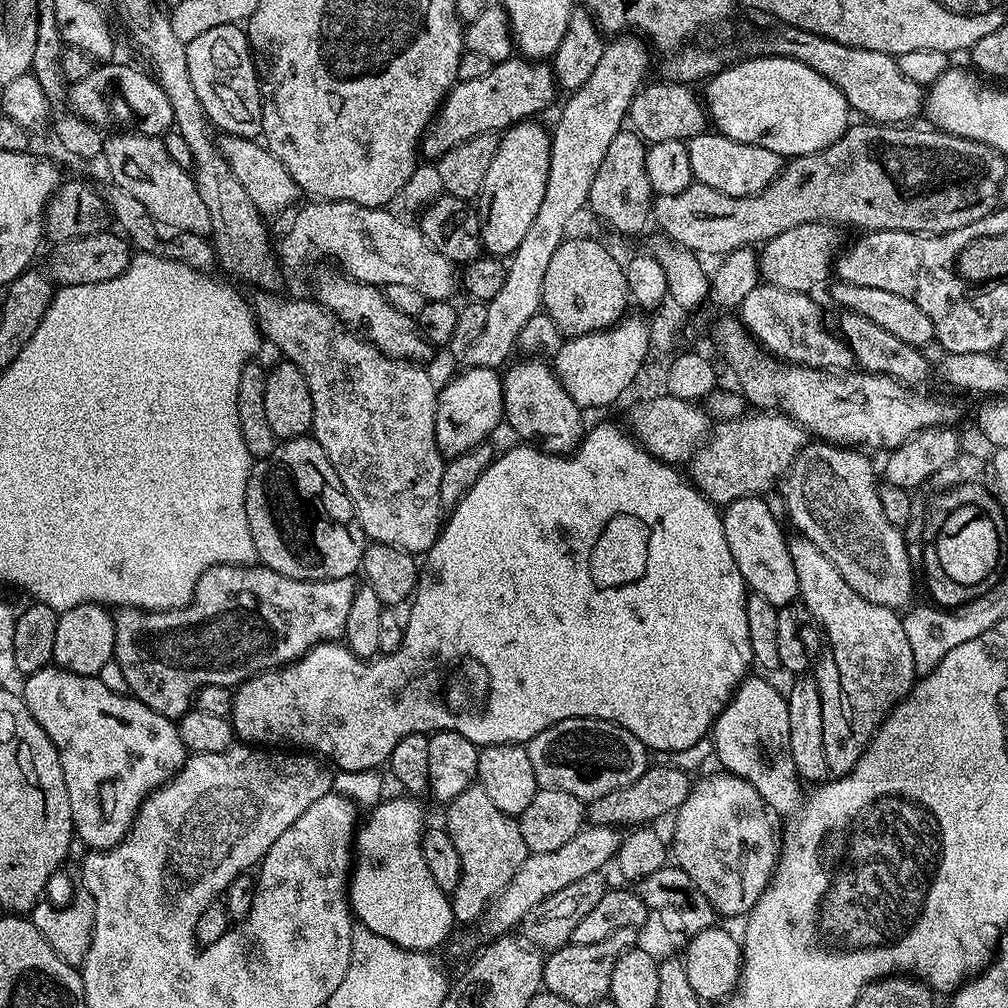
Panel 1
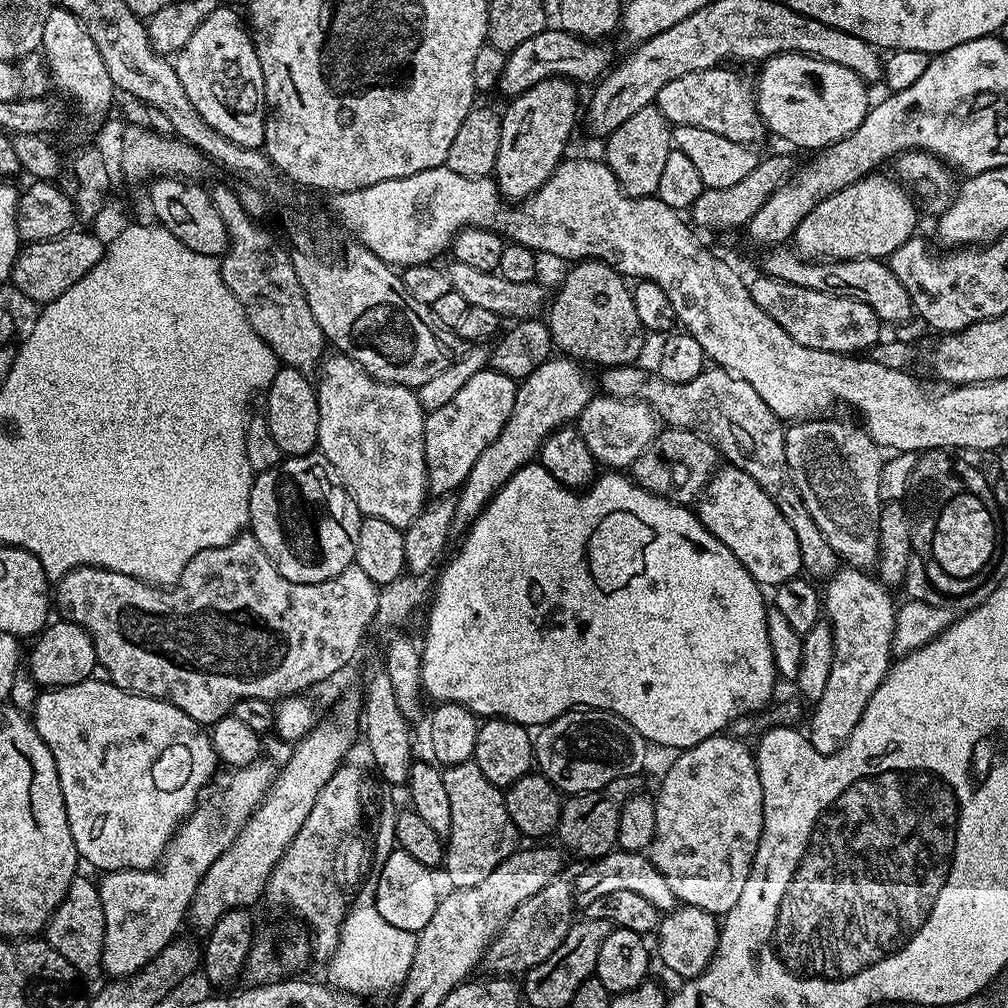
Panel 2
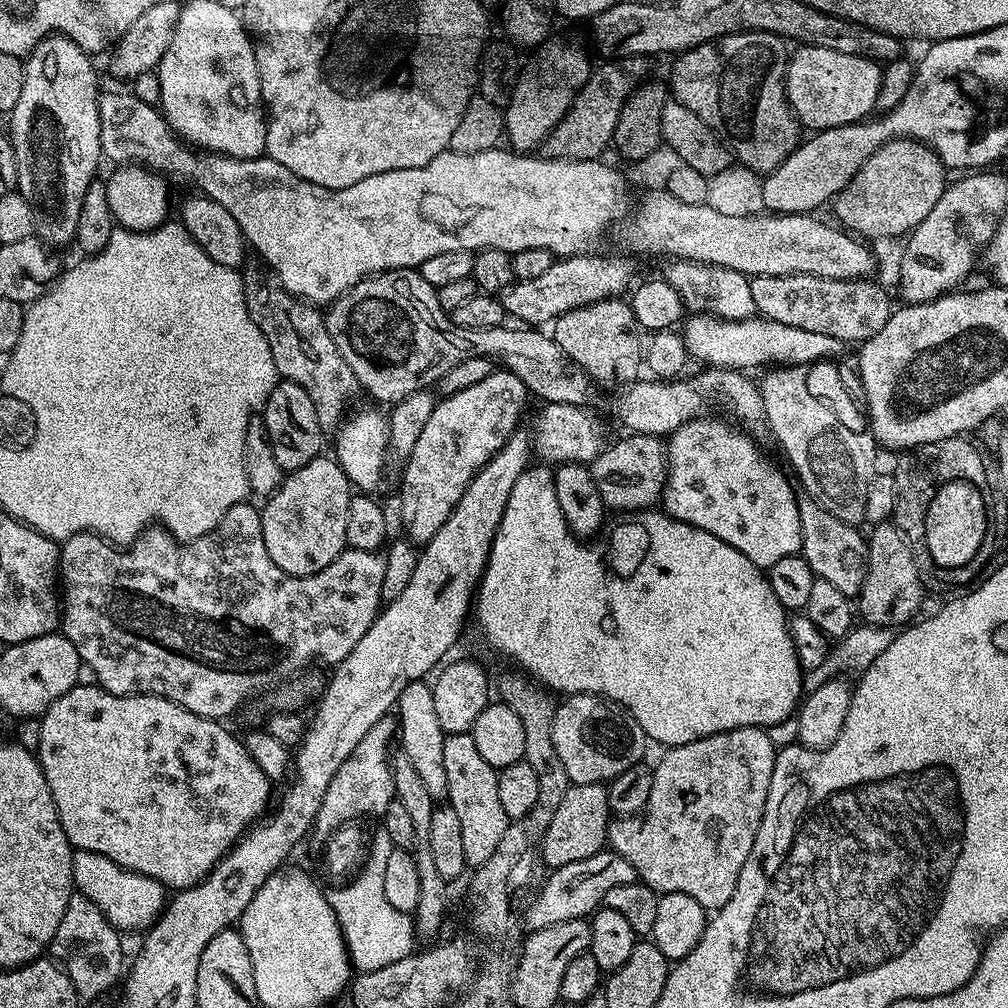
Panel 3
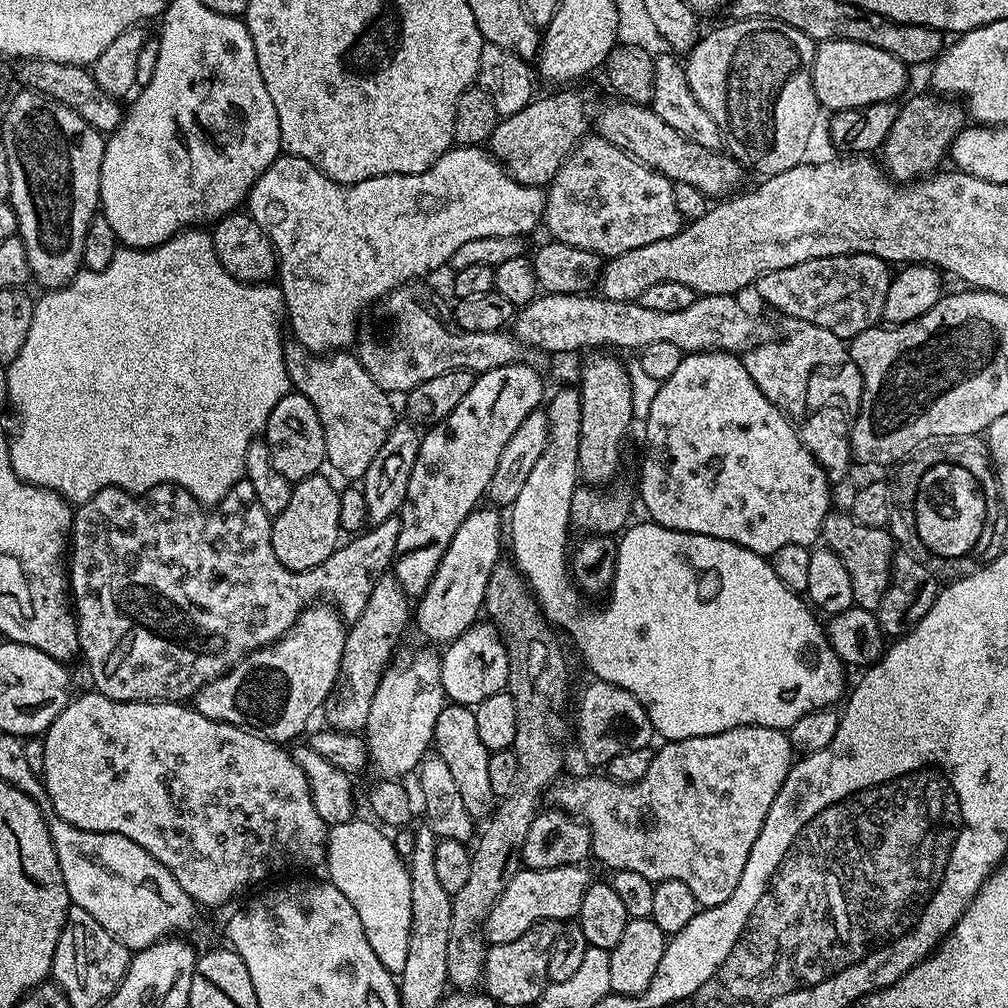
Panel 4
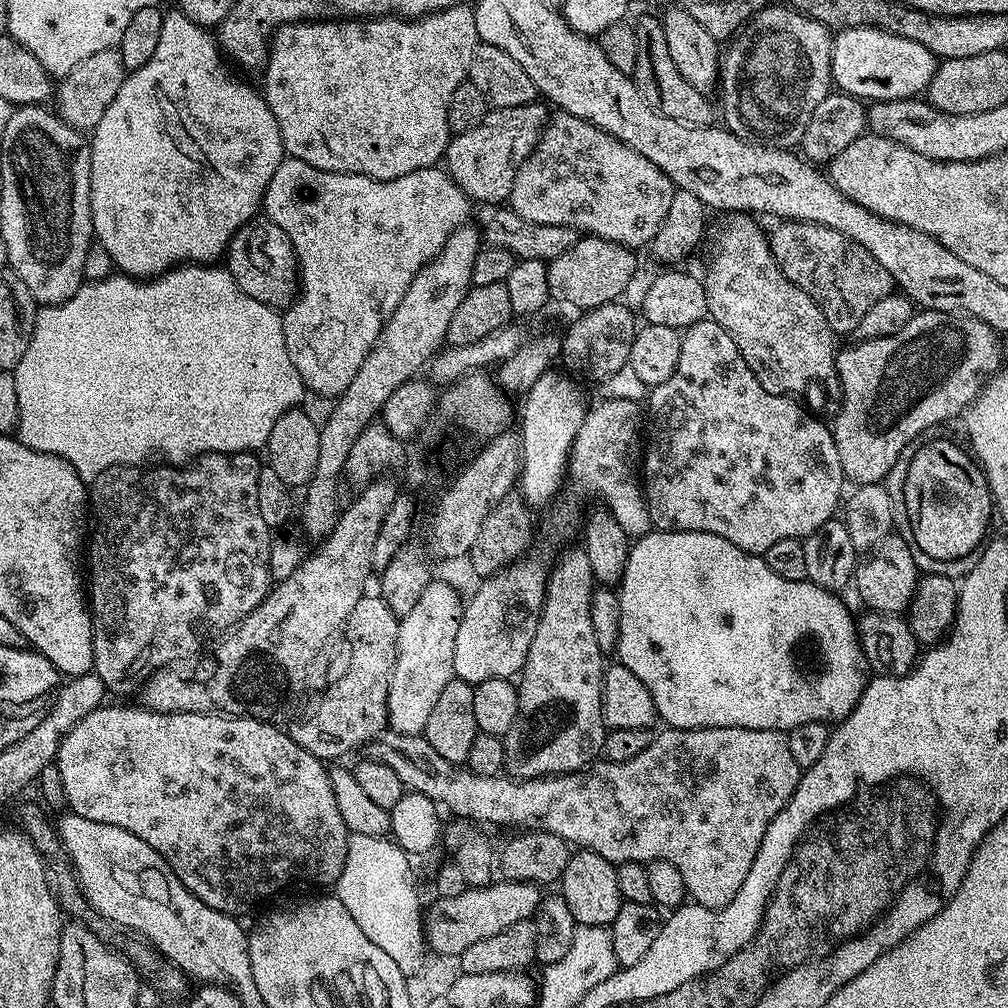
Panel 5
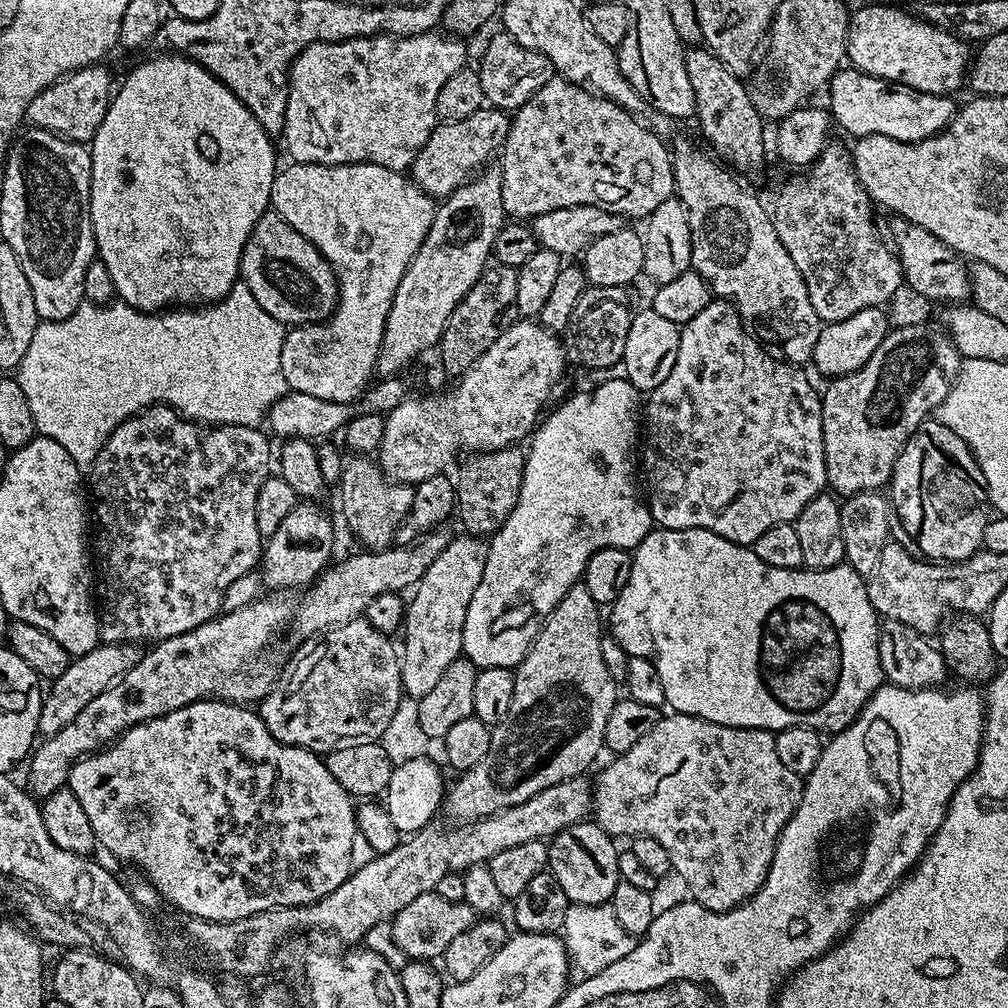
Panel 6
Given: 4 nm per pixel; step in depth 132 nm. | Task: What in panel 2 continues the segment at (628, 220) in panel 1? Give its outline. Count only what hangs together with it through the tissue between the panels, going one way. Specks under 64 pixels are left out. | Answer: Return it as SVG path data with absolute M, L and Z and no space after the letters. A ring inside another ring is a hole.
M655 103L642 106L638 114L630 114L618 130L614 130L606 138L608 144L602 153L608 169L614 174L616 181L629 196L655 196L658 181L662 179L662 169L666 163L666 154L674 151L672 142L673 125L662 114Z

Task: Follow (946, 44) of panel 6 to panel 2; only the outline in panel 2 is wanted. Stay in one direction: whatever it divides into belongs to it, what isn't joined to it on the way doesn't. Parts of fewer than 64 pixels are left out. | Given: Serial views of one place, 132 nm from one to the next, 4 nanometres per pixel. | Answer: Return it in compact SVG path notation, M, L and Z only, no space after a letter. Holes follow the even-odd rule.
M783 52L781 56L772 56L763 61L760 77L754 80L756 89L756 108L760 112L760 118L764 121L764 127L769 133L781 136L788 144L796 148L812 148L819 150L830 144L838 143L846 138L866 118L870 107L868 100L869 85L861 76L854 74L846 66L838 66L838 62L826 62L816 56L804 56L801 52Z

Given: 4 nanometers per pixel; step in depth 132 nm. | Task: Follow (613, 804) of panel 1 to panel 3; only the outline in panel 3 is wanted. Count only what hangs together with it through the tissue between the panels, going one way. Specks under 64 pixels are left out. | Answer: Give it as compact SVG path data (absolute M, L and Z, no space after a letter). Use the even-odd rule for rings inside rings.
M569 783L566 794L554 810L554 819L546 829L546 838L542 838L540 859L549 869L570 866L570 862L582 862L590 854L605 851L608 844L608 826L610 809L608 790L604 784Z

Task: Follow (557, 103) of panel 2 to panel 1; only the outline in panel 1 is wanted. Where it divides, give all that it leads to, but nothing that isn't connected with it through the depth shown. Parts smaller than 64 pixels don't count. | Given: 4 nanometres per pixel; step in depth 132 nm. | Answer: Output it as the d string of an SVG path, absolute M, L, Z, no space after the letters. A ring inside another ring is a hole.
M525 118L500 136L498 154L494 154L494 162L490 162L490 170L486 170L486 182L482 182L478 197L482 209L480 237L484 252L493 258L511 257L518 246L522 246L522 238L526 238L534 218L538 218L538 206L542 206L546 194L552 137L547 127L544 129L536 122Z

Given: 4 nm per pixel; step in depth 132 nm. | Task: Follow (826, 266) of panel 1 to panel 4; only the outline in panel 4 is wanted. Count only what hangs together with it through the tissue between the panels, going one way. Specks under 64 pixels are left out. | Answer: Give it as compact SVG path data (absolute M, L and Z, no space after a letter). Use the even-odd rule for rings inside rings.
M939 94L912 96L896 109L894 126L882 145L882 167L893 180L911 182L933 175L949 155L952 140L966 124L966 113L959 103L949 102Z

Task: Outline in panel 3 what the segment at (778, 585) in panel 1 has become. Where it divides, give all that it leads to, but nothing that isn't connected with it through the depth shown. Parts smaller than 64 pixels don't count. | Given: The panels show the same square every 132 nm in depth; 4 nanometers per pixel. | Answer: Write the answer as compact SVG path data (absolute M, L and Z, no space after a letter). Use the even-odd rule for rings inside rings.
M708 419L686 422L667 437L668 477L664 483L663 511L673 520L681 520L698 530L706 530L706 534L714 534L714 538L722 538L726 546L734 546L738 554L746 554L746 558L762 570L774 566L781 558L797 555L802 546L802 526L796 501L798 492L793 481L788 481L783 470L775 468L760 453L759 446L746 433L731 428L736 426L727 419Z

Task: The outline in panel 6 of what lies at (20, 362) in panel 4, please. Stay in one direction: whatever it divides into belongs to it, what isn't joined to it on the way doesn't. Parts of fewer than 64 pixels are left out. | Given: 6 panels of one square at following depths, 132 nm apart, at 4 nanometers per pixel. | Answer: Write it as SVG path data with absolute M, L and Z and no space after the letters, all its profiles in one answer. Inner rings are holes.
M237 282L221 300L207 306L180 306L175 310L139 312L137 308L131 308L123 302L109 302L105 305L85 302L78 310L74 310L74 314L70 314L70 318L37 323L34 338L30 338L30 347L26 350L23 360L16 370L16 379L22 386L23 394L34 415L37 433L58 442L70 454L76 465L88 468L97 457L98 450L108 440L110 433L122 421L128 420L155 404L167 404L185 419L206 423L210 426L228 424L257 427L267 417L272 405L287 395L289 391L288 383L283 377L281 362L282 342L285 335L285 325L280 324L270 314L266 314L266 310L262 310L262 306L258 306L258 298L254 298L254 294L250 294L250 290L242 282Z

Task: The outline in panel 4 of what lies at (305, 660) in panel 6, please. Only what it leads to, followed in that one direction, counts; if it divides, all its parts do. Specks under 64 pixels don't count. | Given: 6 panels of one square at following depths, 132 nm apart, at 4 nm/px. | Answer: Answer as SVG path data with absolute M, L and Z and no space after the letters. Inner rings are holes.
M380 576L378 582L374 582L374 590L370 590L370 598L366 601L362 614L358 614L358 618L351 621L346 632L346 660L349 665L352 663L352 680L345 679L339 685L338 695L335 697L336 708L327 709L327 723L331 727L339 732L359 733L366 726L374 690L378 690L380 677L390 664L388 655L391 654L392 647L399 642L407 624L409 627L410 597L404 593L396 576Z

